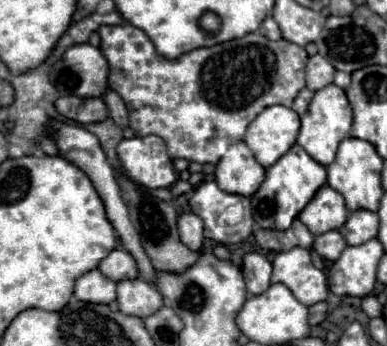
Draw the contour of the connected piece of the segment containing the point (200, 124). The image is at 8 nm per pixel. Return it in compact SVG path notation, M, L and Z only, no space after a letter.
M103 25L99 27L101 35L101 53L109 61L111 73L109 73L109 87L123 97L131 129L137 137L145 135L159 135L167 143L167 153L171 159L185 159L195 163L217 163L219 157L233 145L235 141L241 141L245 135L247 125L265 109L271 105L285 105L291 107L297 93L305 87L305 63L307 53L303 47L279 39L269 41L261 33L249 33L241 39L233 39L215 47L203 47L185 53L177 61L169 61L161 57L149 37L129 25Z

